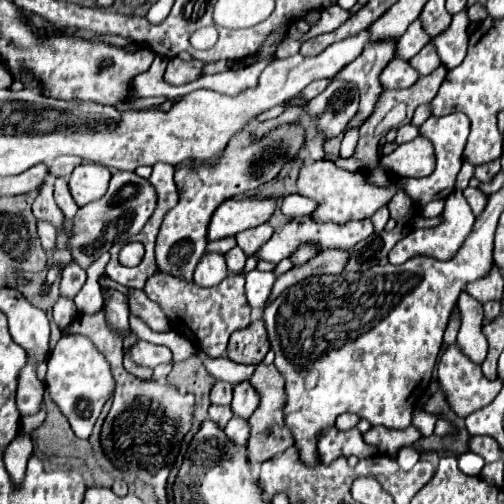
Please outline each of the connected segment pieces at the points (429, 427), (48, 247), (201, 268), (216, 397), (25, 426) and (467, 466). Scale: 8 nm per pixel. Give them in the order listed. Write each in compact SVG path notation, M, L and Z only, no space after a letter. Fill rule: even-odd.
M422 406L414 408L412 424L422 432L422 436L432 436L432 432L434 432L434 422L436 422L436 416L428 414Z
M38 222L38 236L42 240L42 248L48 254L54 254L56 250L56 230L48 222Z
M206 252L200 260L200 264L196 266L194 282L202 288L210 288L210 286L220 284L226 276L228 276L228 268L226 268L224 256L216 254L216 252Z
M216 382L210 390L210 402L212 404L230 404L232 400L232 384L228 382Z
M42 408L38 414L34 414L34 416L24 416L22 418L22 430L26 432L26 434L30 434L34 428L38 428L42 422L44 422L44 418L46 418L46 410Z
M468 450L468 452L458 454L458 466L460 466L460 470L462 470L464 474L478 476L484 464L486 464L486 462L484 462L484 458L482 458L482 456L478 456L478 454L474 454L474 452L470 452L470 450Z

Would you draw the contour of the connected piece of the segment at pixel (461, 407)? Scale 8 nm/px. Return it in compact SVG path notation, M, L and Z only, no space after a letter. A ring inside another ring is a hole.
M456 344L450 346L450 348L442 354L442 358L440 358L440 362L438 362L438 380L440 380L440 384L442 384L444 392L446 392L446 400L448 400L450 408L452 408L460 418L466 418L468 414L472 414L472 412L476 412L476 410L488 406L488 404L498 396L498 392L500 392L500 388L502 388L502 382L490 382L488 378L484 378L482 372L480 372L480 366L474 364L472 360L468 360L468 358L460 352L460 348L458 348Z

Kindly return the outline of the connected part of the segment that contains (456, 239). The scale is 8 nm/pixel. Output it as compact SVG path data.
M455 190L446 198L442 222L434 228L422 228L422 230L414 228L406 238L402 238L394 244L394 248L388 254L388 260L390 260L390 264L404 264L406 260L410 260L414 256L430 256L430 258L436 258L436 260L452 260L454 254L464 244L464 240L468 238L472 224L474 224L474 216L472 216L471 208L462 191Z

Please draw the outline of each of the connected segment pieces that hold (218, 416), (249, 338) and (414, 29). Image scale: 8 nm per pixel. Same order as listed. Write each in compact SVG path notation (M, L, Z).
M210 406L208 418L212 422L216 422L220 428L224 428L228 424L228 420L232 418L232 410L230 410L230 406Z
M256 320L250 326L236 330L230 336L226 356L232 362L240 362L240 364L260 364L268 350L270 344L268 344L264 322Z
M412 22L408 26L408 30L396 40L396 50L394 56L402 58L402 60L410 60L412 56L416 56L426 44L428 44L430 36L420 28L420 22Z

